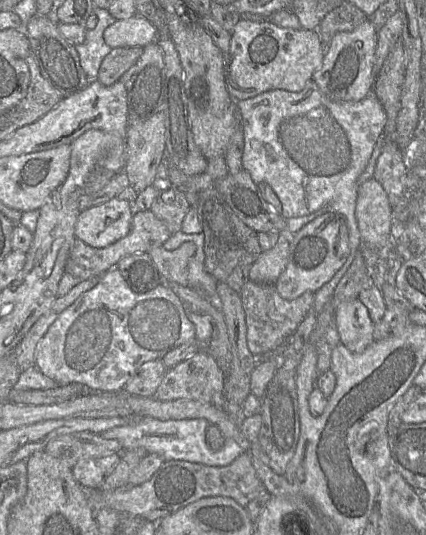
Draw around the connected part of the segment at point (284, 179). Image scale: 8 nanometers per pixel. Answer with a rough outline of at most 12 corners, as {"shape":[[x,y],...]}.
{"shape":[[373,92],[236,101],[243,169],[290,219],[334,212],[350,253],[315,293],[320,314],[359,250],[358,177],[384,130]]}

